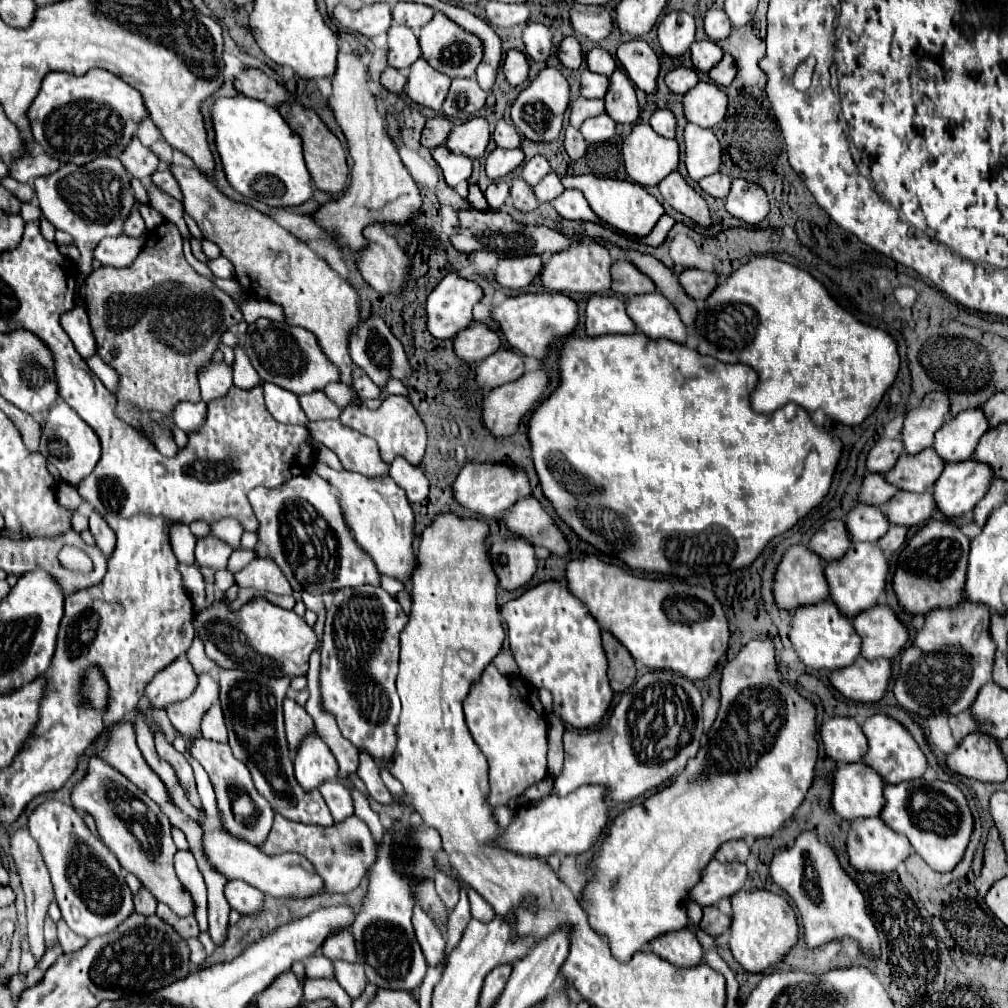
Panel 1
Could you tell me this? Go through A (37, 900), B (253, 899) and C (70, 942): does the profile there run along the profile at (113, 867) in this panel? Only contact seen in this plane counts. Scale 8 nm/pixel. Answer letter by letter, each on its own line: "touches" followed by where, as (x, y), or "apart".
A: touches (43, 859)
B: apart
C: touches (73, 930)

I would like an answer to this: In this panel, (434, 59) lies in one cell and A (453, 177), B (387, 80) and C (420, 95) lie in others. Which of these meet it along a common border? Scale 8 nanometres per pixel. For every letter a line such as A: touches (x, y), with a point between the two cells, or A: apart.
A: apart
B: apart
C: touches (436, 68)

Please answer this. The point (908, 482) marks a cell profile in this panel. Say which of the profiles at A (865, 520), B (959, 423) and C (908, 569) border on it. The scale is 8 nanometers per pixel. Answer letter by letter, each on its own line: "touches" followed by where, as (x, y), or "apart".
A: apart
B: touches (938, 454)
C: apart

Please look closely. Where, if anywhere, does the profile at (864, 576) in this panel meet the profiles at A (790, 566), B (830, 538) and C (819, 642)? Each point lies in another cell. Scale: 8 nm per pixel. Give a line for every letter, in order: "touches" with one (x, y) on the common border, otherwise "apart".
A: touches (827, 581)
B: touches (841, 556)
C: touches (841, 609)

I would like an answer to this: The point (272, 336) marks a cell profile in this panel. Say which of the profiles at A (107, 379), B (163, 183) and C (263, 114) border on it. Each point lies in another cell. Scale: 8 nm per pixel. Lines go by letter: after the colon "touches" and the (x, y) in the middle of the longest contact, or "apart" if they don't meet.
A: apart
B: apart
C: apart

